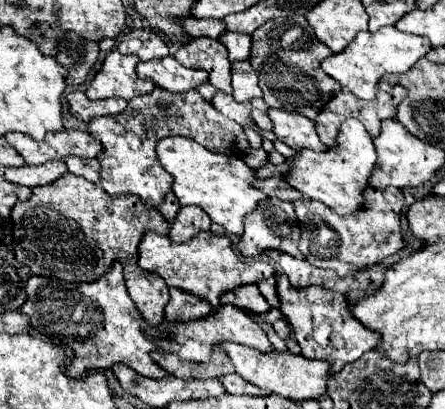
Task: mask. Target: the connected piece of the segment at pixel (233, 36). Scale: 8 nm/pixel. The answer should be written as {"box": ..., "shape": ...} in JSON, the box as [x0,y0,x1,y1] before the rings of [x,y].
{"box":[219,31,251,61],"shape":[[[225,31],[225,35],[221,35],[219,41],[225,45],[225,49],[227,49],[231,61],[249,59],[249,53],[251,53],[251,51],[249,51],[249,45],[251,45],[249,35],[243,35],[243,33],[229,33],[229,31]]]}

